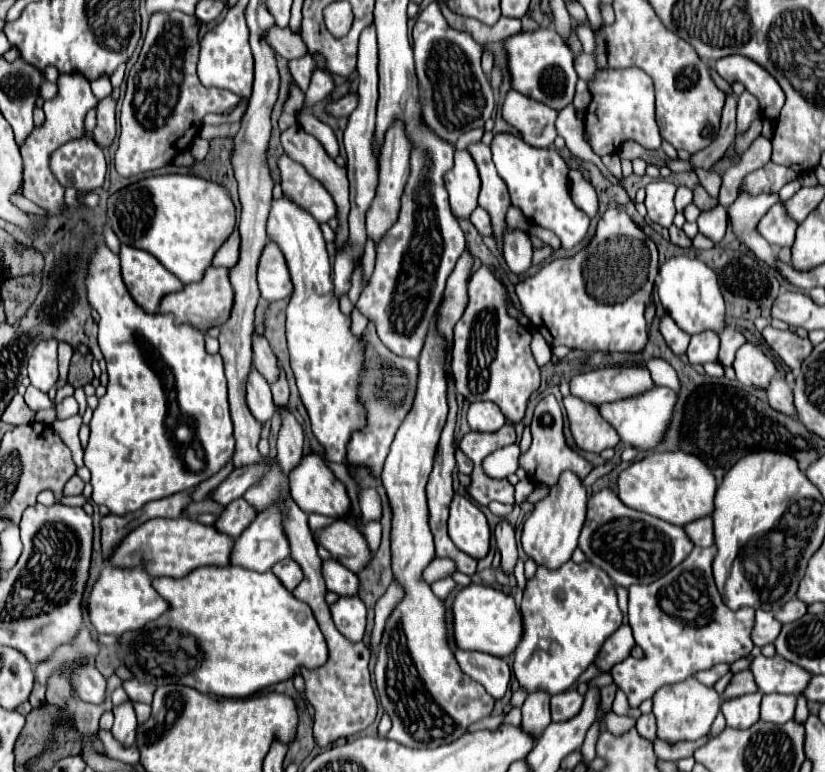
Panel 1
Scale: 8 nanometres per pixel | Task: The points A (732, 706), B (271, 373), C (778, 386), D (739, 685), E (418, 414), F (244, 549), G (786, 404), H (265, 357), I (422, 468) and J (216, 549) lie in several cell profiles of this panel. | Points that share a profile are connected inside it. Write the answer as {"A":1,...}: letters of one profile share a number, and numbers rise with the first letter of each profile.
{"A":1,"B":2,"C":3,"D":4,"E":5,"F":6,"G":3,"H":2,"I":5,"J":7}

